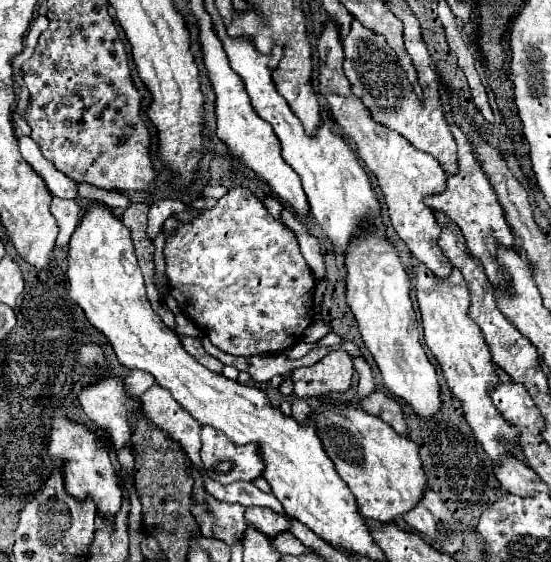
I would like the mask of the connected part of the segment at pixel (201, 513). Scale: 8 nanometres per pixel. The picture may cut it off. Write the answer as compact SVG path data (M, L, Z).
M210 494L205 498L203 506L193 498L192 500L191 512L199 522L201 534L205 538L217 538L231 546L233 540L237 540L237 536L243 536L245 508L241 504L223 504L217 502Z

